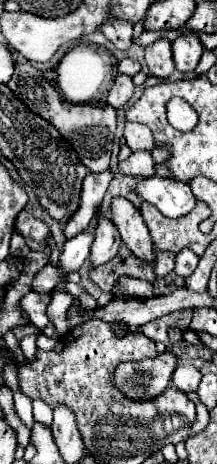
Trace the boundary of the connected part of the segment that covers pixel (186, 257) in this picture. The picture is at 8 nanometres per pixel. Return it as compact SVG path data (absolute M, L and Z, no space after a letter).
M182 249L176 255L176 269L174 269L174 273L178 273L180 277L192 275L192 271L196 267L198 267L198 255L192 249Z

